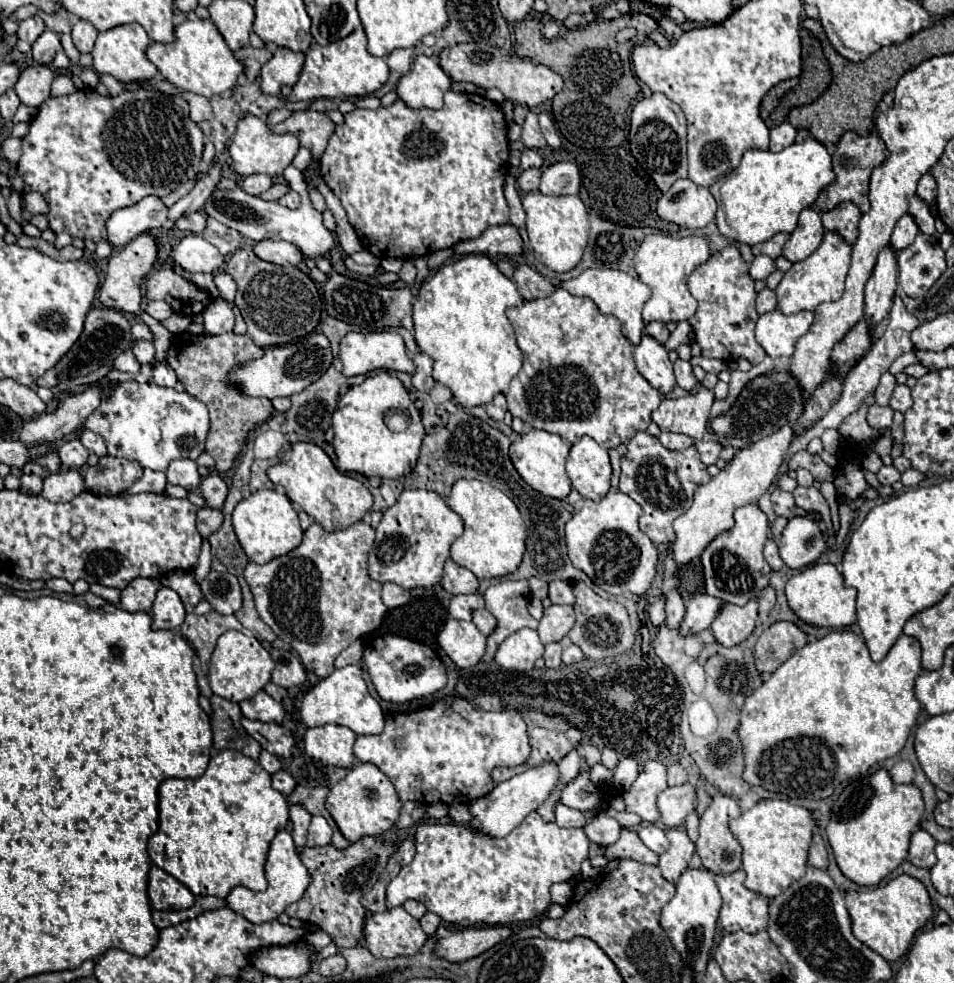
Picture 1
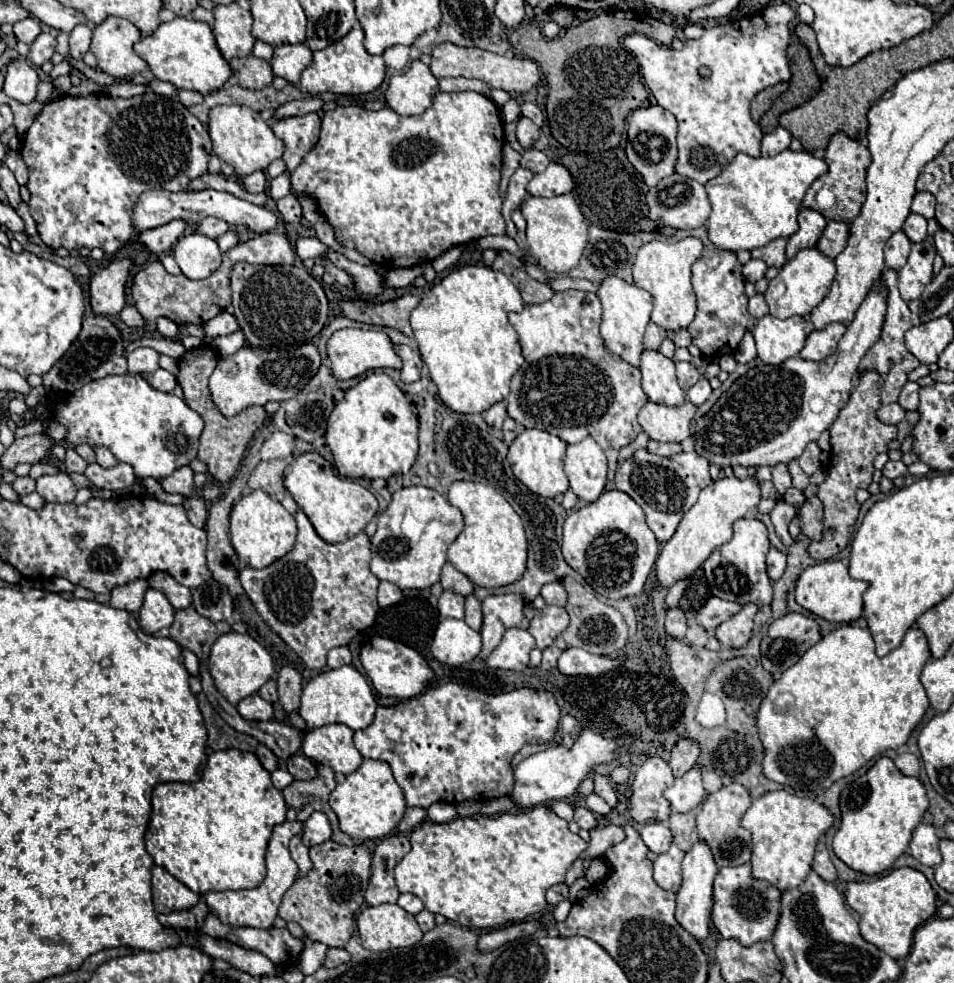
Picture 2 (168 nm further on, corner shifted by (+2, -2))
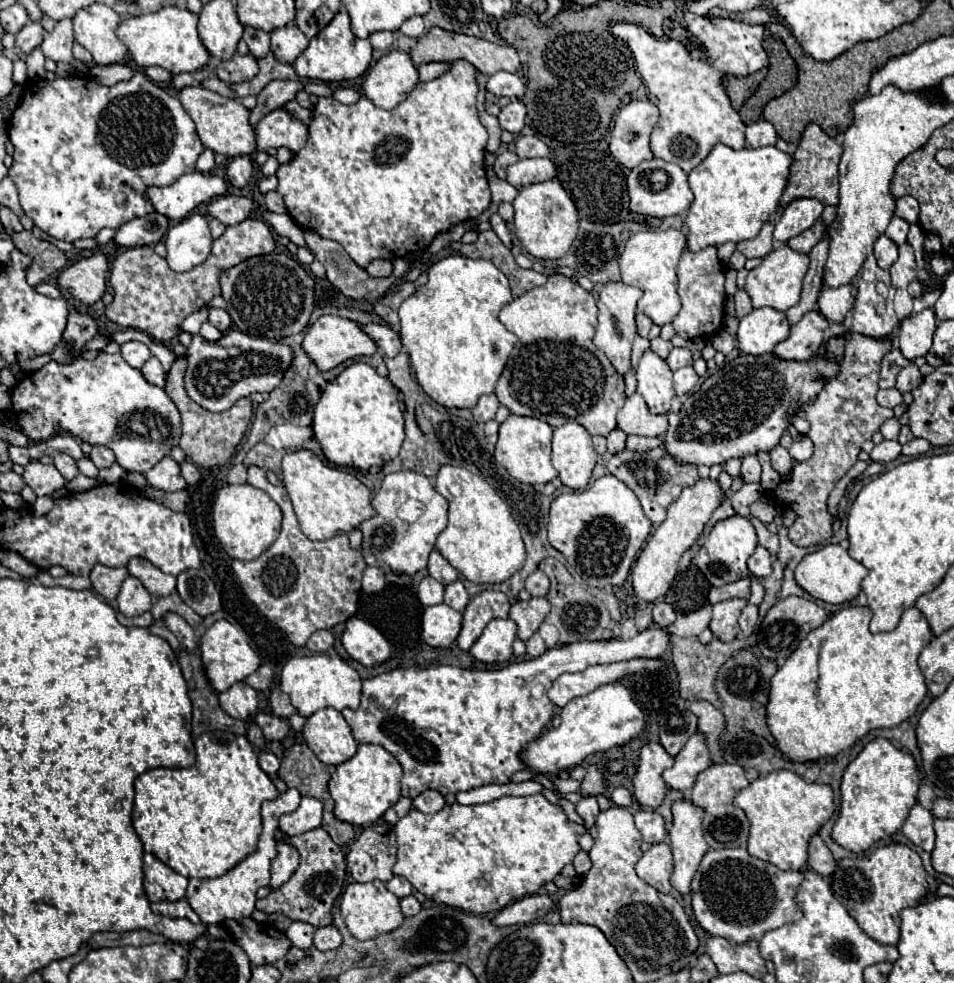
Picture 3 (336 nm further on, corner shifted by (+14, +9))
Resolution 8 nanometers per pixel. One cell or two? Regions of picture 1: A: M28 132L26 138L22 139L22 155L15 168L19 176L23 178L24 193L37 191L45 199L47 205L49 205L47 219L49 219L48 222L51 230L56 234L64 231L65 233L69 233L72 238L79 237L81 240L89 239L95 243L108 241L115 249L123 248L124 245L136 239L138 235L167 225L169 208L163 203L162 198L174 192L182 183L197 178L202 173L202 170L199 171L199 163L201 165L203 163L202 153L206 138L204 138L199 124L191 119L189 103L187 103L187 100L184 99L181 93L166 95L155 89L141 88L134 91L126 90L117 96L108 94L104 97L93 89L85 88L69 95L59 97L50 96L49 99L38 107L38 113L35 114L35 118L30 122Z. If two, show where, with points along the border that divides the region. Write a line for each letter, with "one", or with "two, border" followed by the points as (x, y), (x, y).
A: two, border (161, 198), (149, 194), (129, 206), (115, 210), (105, 224), (108, 240)

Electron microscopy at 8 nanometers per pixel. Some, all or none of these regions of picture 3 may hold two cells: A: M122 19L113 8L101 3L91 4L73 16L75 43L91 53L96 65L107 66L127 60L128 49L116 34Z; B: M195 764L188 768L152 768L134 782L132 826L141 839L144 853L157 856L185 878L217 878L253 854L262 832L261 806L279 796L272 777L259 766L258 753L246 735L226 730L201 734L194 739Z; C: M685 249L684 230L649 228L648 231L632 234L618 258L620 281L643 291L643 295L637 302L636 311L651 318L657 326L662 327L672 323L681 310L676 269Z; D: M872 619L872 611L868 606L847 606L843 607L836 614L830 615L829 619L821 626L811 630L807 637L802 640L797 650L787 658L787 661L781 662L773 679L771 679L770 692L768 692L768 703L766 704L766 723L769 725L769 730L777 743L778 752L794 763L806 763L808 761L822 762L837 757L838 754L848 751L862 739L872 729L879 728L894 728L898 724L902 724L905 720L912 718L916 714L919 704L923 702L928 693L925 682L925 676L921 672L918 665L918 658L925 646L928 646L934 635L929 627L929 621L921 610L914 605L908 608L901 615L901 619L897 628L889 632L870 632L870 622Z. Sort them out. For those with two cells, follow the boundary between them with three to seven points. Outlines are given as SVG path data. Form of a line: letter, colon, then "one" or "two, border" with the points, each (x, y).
A: one
B: one
C: one
D: one

